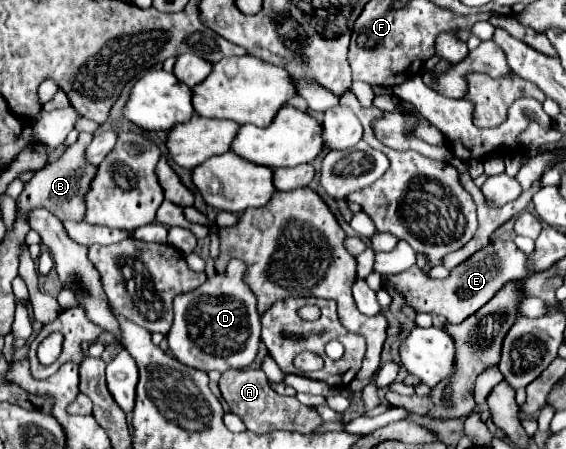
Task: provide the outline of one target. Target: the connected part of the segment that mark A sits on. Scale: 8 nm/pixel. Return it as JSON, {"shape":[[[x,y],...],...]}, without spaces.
{"shape":[[[246,369],[246,371],[226,371],[222,373],[220,379],[220,391],[230,405],[232,413],[240,415],[244,425],[254,431],[254,433],[270,433],[276,429],[284,431],[300,431],[300,433],[310,433],[320,429],[322,419],[320,415],[312,409],[302,405],[296,397],[284,397],[278,395],[272,387],[268,377],[264,375],[262,369]]]}

